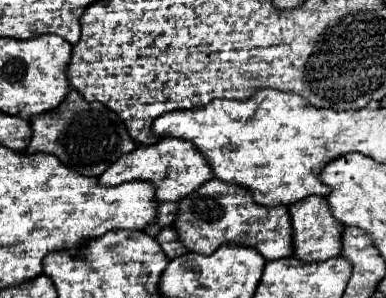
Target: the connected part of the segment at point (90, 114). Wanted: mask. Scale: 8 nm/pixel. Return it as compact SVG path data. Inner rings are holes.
M74 89L64 97L64 101L56 109L32 117L30 127L32 127L32 141L26 153L36 153L36 151L52 153L62 163L66 163L66 167L70 167L72 171L78 171L80 175L90 175L90 177L100 175L118 157L134 151L136 147L122 119L114 111L110 111L98 101L88 103Z

